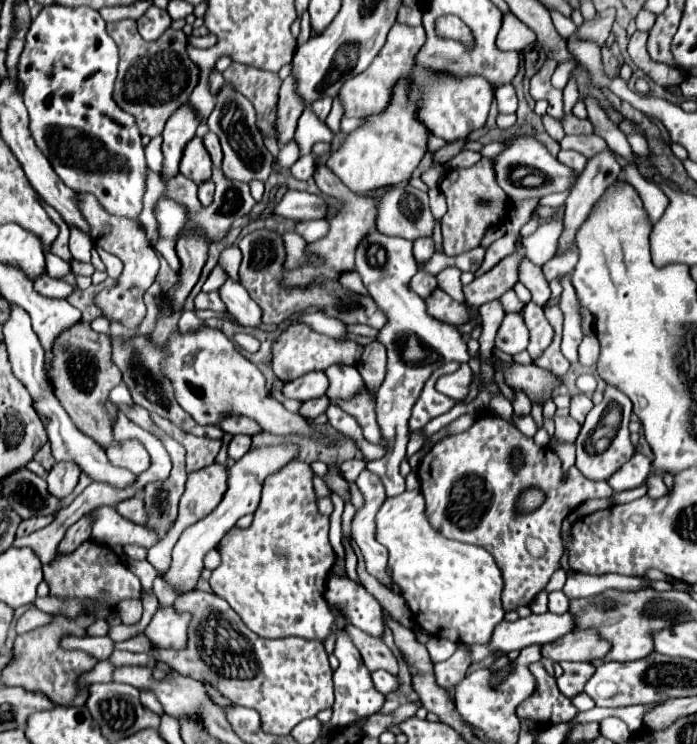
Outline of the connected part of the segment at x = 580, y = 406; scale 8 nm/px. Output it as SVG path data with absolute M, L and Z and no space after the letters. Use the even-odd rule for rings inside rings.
M577 394L577 396L571 398L571 416L573 416L575 420L579 420L581 424L585 422L585 416L589 414L591 408L593 408L593 402L591 402L591 398L585 396L585 394Z

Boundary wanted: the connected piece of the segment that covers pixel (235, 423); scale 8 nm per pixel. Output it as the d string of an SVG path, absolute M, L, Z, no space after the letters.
M227 418L227 422L223 422L221 430L223 432L233 432L233 434L243 432L243 434L255 436L255 434L261 432L261 426L255 424L255 422L251 422L249 418Z

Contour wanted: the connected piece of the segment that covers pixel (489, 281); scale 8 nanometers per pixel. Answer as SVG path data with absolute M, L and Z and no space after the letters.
M517 248L513 256L501 260L493 270L489 270L483 276L477 276L471 284L463 286L465 302L469 306L479 308L485 302L501 298L517 282L517 264L521 258L523 258L523 250Z

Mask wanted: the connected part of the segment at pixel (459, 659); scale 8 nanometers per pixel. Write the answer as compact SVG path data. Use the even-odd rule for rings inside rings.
M459 646L457 652L447 662L435 664L435 674L439 684L447 688L447 686L457 686L467 676L467 668L469 668L469 658L465 646Z

